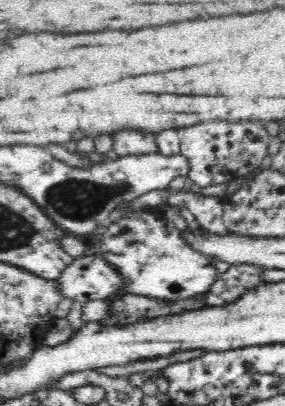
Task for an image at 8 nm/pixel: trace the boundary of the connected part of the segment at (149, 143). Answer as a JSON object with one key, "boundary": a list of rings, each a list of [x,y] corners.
{"boundary":[[[119,130],[113,136],[112,154],[119,156],[157,153],[155,134],[139,130]]]}

